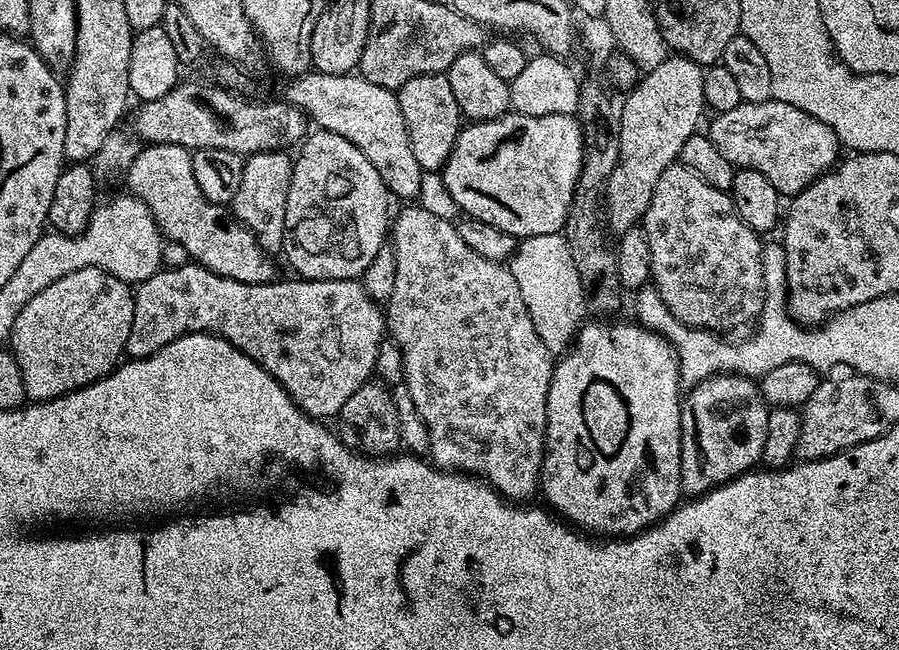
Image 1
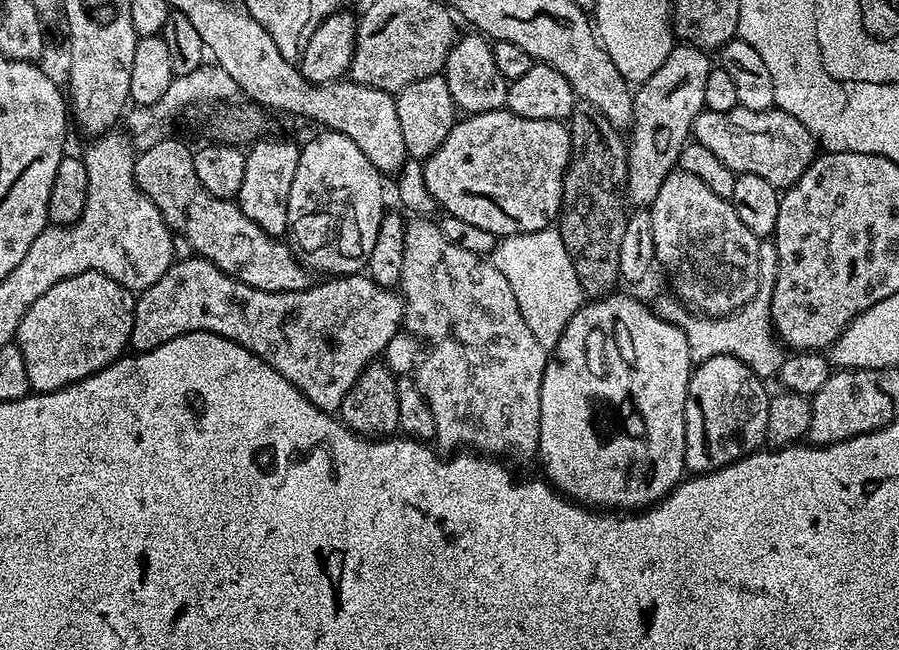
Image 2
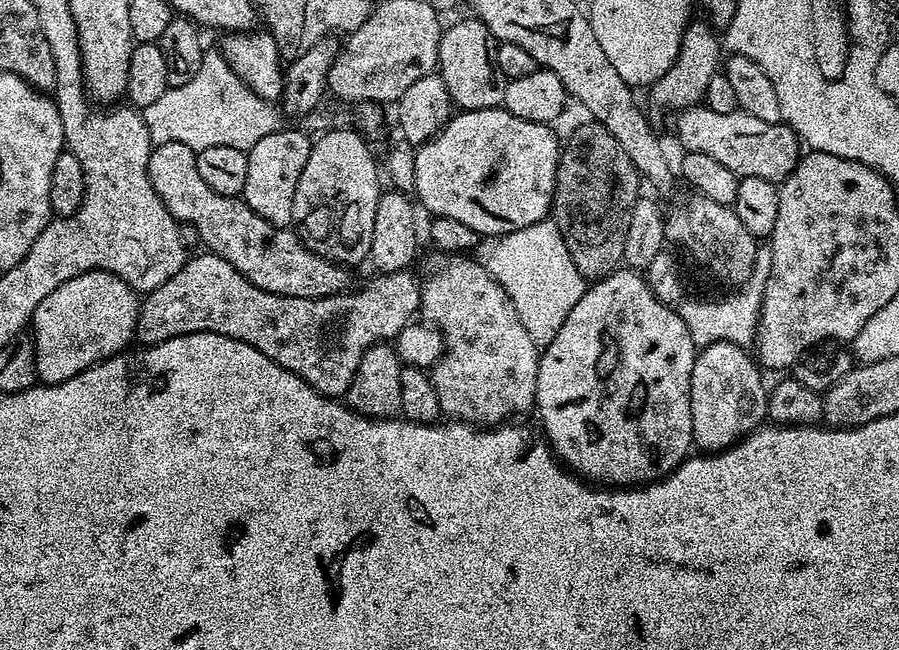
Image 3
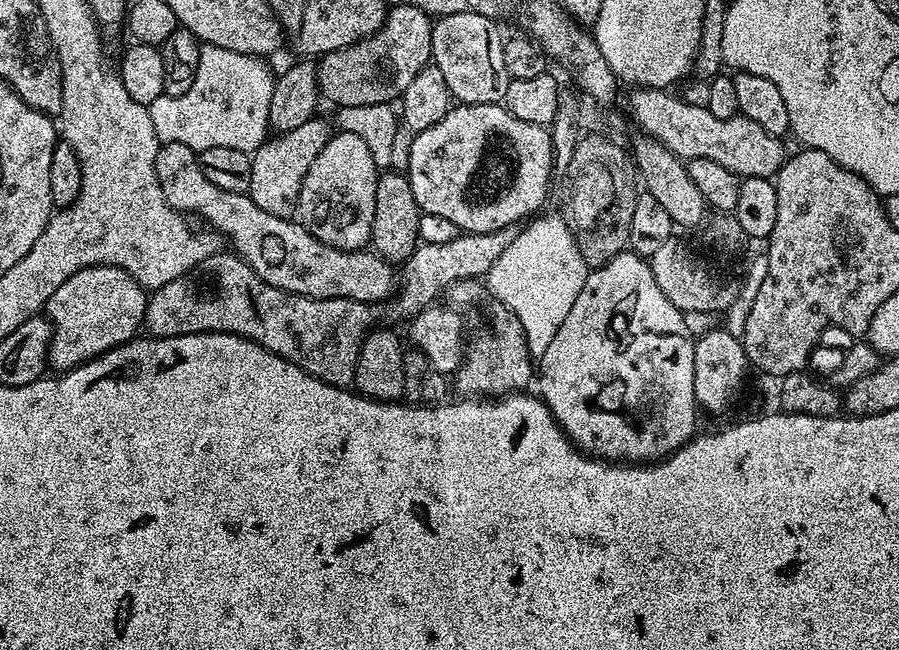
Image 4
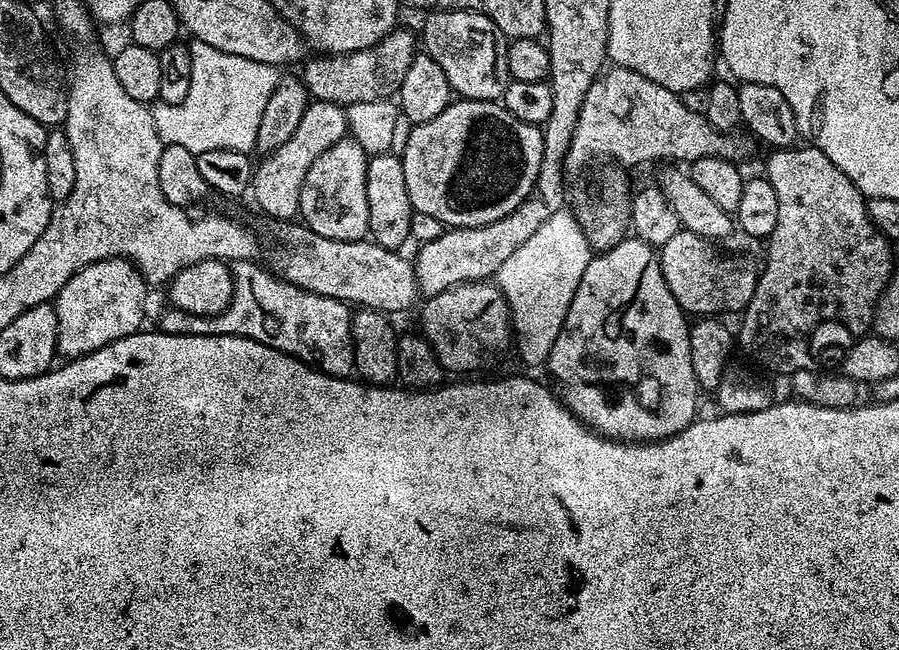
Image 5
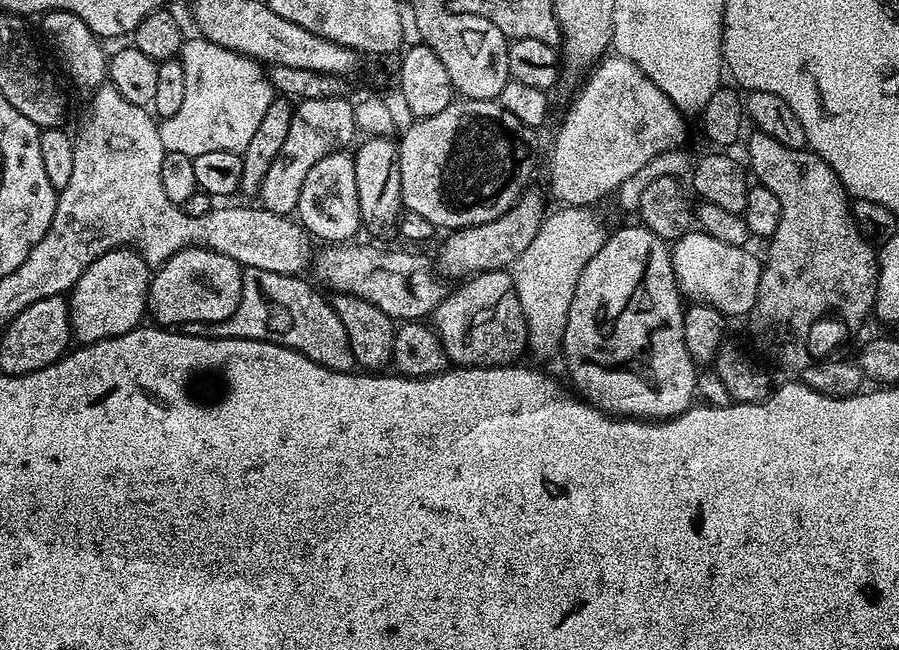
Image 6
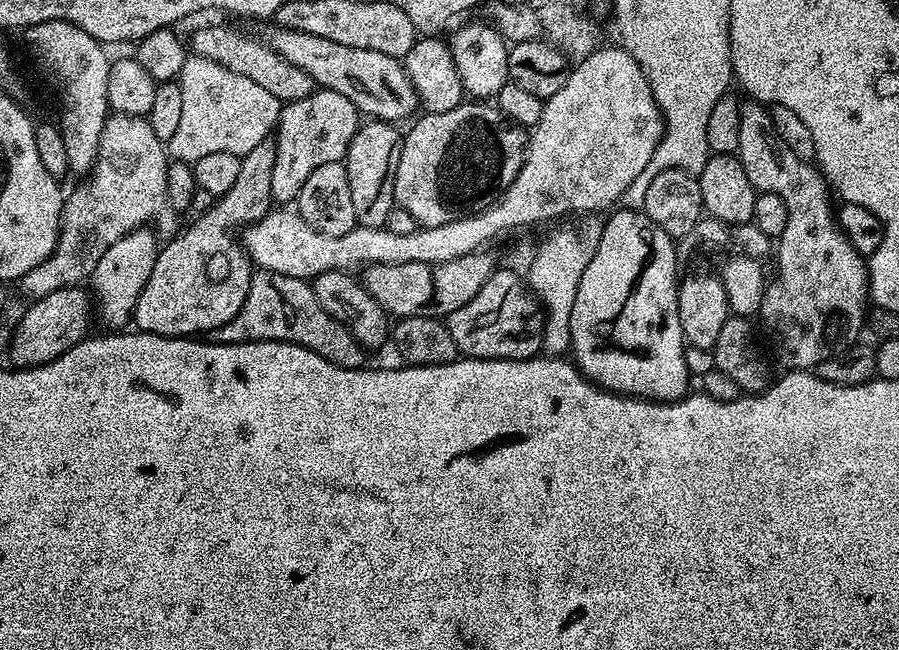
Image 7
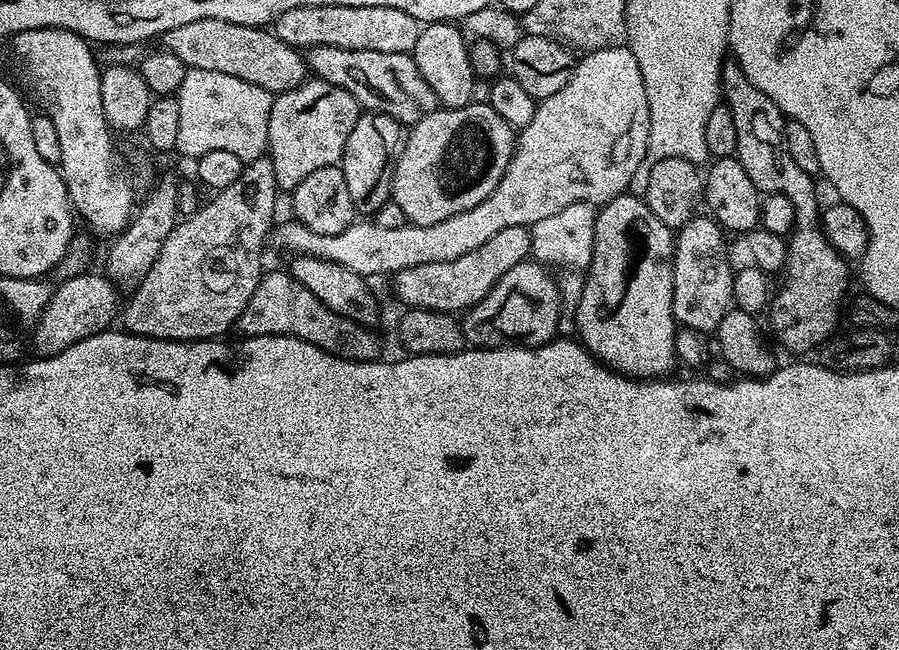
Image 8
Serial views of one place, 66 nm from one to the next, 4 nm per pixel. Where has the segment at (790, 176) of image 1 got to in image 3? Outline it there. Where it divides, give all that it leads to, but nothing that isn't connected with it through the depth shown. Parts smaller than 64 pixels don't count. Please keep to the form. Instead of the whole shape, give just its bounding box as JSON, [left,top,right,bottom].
[675,106,802,182]

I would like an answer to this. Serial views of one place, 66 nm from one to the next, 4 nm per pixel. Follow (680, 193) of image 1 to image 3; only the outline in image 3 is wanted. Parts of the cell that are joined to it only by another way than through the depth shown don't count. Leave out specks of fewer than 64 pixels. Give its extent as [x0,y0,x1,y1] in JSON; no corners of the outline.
[664,194,757,285]

